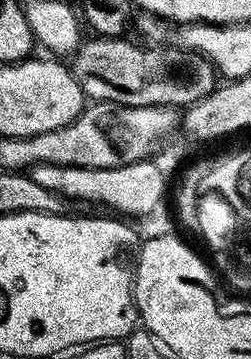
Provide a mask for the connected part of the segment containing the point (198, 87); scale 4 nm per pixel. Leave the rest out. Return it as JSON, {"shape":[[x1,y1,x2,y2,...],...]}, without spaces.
{"shape":[[92,36,92,41,84,40,75,50,69,61,71,74,77,79,84,98,92,102,108,101,121,103,125,107,169,107,176,111,186,110,188,105,196,105,205,99,217,87,217,70,211,62,199,53,190,53,187,49,170,47,148,47,146,44,134,45,131,41,123,41,122,36]]}

